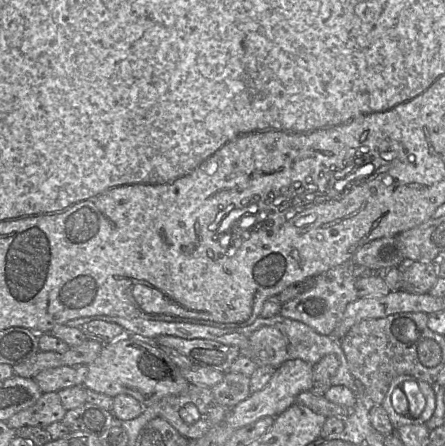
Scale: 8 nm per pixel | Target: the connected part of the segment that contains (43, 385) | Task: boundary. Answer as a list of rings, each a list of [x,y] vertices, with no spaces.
[[[60,366],[49,368],[38,373],[33,379],[43,394],[58,392],[64,388],[82,386],[87,373],[87,366]]]

